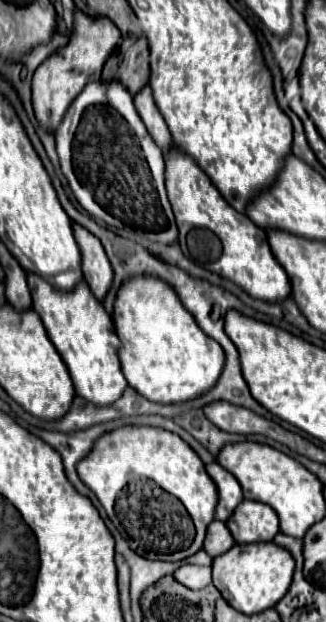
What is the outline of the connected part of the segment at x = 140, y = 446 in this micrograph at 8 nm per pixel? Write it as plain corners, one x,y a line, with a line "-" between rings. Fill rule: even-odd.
124,426
106,436
100,436
92,452
78,464
80,480
96,494
108,518
114,522
114,500
118,492
134,478
154,480
162,490
176,496
192,516
196,526
196,546
202,548
208,524
214,520
218,492
198,454
176,434
162,428

